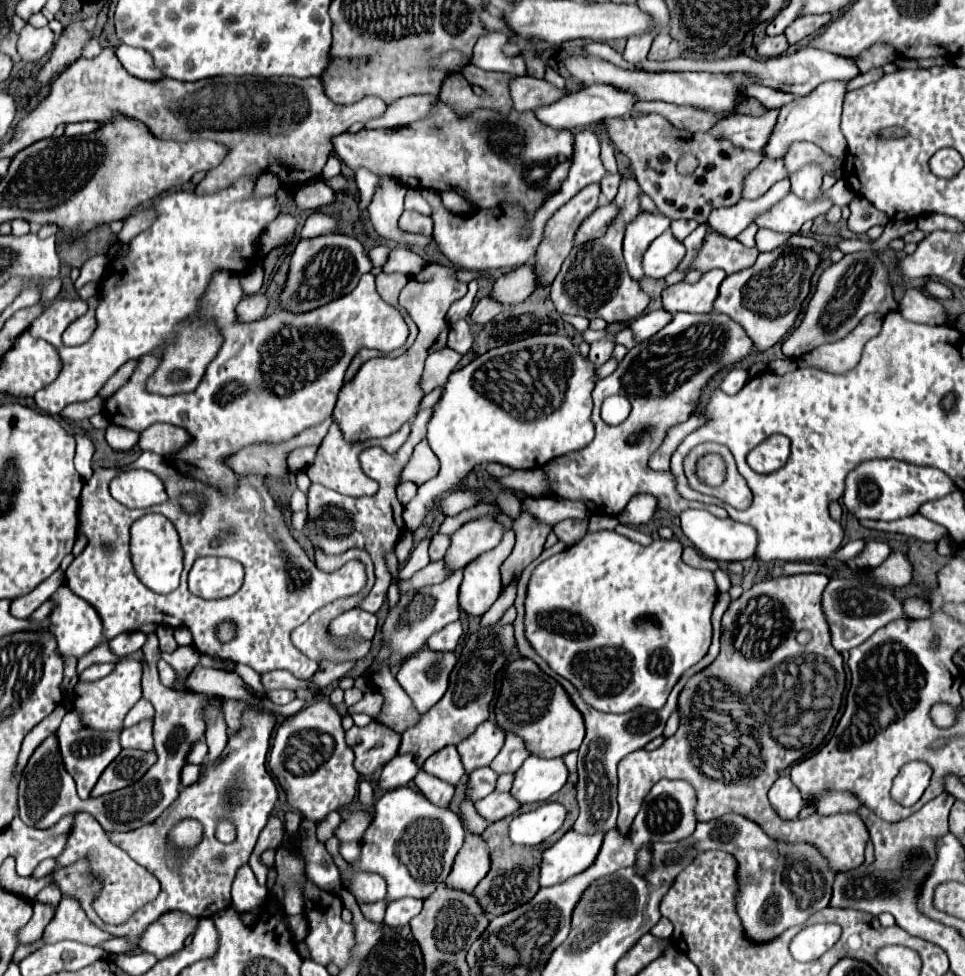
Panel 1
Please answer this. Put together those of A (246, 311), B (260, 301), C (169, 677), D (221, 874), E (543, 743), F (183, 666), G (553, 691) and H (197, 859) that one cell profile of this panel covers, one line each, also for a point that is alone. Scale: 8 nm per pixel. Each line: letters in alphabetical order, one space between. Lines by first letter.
A B
C
D H
E G
F

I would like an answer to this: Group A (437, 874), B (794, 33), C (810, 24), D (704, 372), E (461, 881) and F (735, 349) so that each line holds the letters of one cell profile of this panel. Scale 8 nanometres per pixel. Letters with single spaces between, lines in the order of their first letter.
A
B C
D F
E

